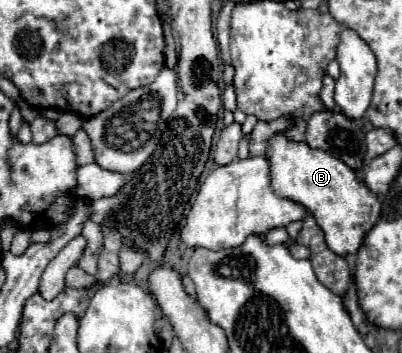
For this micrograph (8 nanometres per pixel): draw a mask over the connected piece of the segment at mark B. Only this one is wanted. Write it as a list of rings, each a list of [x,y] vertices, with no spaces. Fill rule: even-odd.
[[[272,136],[268,140],[270,150],[270,176],[272,188],[278,196],[300,202],[314,214],[318,226],[326,234],[326,244],[332,252],[346,256],[356,254],[364,236],[378,222],[382,202],[378,196],[350,170],[342,160],[336,160],[324,150],[308,148],[308,144],[288,144],[284,136]]]

